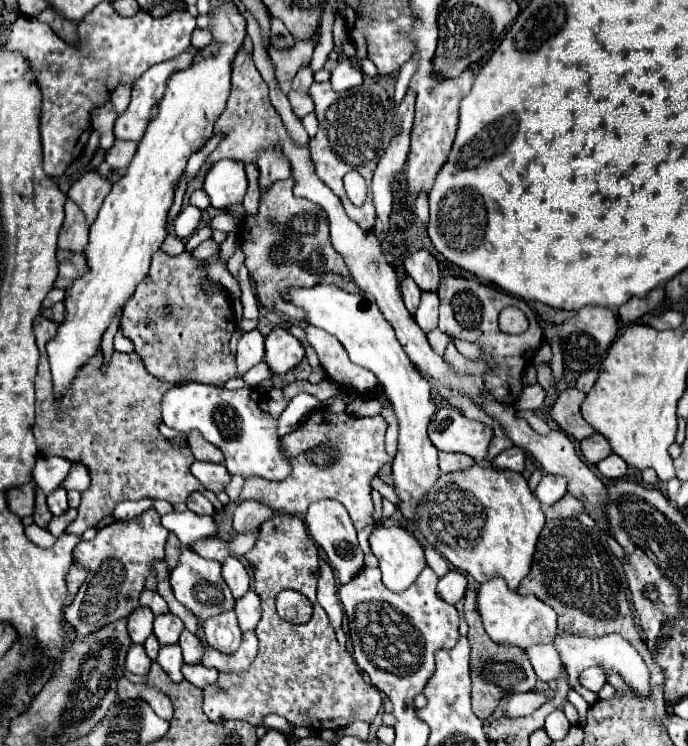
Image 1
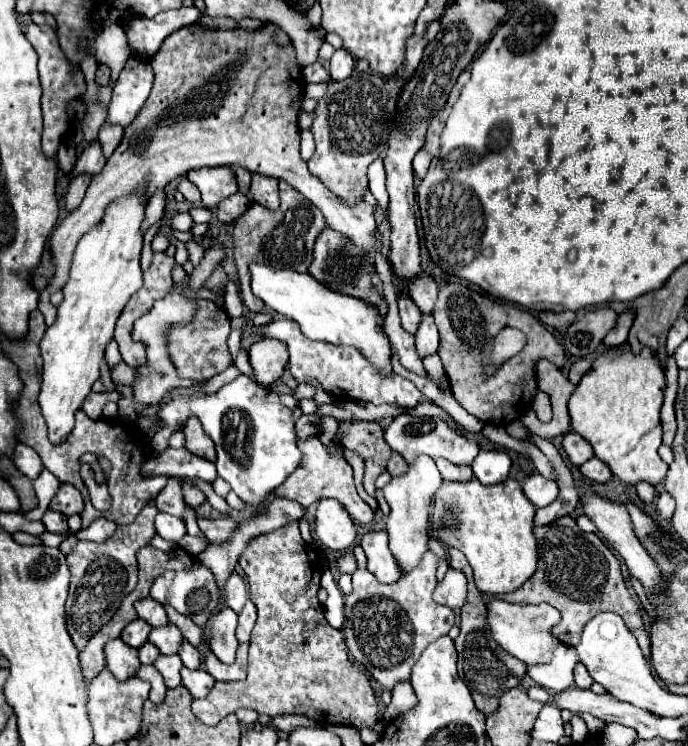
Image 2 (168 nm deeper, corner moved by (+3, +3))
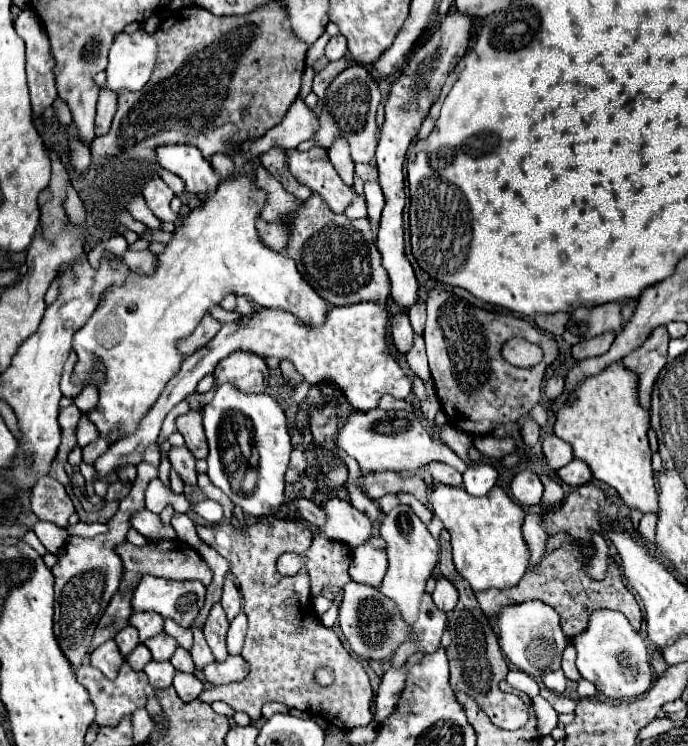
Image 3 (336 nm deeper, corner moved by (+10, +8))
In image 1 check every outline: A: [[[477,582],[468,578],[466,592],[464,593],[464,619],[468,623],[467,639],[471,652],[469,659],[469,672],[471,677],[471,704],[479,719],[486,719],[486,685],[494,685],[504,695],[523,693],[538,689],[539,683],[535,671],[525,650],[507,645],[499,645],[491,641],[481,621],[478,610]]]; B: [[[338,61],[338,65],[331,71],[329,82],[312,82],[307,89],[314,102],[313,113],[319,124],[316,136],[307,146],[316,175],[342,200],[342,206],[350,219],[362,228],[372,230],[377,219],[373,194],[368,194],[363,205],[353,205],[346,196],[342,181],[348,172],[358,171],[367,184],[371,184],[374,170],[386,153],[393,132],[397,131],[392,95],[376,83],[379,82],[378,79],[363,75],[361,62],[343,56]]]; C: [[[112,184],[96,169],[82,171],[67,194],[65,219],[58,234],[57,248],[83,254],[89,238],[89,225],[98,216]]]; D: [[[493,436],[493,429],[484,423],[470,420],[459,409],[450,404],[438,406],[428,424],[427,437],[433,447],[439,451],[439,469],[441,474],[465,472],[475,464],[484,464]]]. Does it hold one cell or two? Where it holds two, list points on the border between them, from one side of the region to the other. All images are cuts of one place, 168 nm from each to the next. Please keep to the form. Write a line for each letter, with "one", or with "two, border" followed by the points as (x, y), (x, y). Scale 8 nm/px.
A: one
B: two, border (366, 77), (357, 86), (339, 91), (331, 86), (330, 81)
C: two, border (67, 198), (71, 198), (78, 205), (88, 225)
D: two, border (439, 452), (462, 453), (475, 463)

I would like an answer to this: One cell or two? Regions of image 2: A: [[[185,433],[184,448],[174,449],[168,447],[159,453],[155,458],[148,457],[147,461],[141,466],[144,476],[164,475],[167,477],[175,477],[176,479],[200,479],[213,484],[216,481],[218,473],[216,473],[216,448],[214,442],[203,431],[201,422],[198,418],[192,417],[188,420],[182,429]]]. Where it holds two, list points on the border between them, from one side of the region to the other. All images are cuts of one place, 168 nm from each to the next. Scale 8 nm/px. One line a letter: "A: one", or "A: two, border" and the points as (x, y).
A: two, border (184, 448), (199, 456), (213, 463)

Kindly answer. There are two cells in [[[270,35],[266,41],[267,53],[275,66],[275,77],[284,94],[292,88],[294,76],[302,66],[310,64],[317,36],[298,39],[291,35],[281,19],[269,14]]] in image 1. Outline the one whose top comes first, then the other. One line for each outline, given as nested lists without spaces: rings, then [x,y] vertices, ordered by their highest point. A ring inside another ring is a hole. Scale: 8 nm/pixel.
[[[269,14],[269,19],[270,35],[268,41],[271,41],[277,49],[290,49],[290,47],[293,47],[295,37],[284,26],[284,22],[271,14]]]
[[[317,36],[308,39],[294,39],[294,46],[290,49],[277,49],[271,41],[266,41],[267,53],[275,66],[275,77],[284,94],[292,88],[294,76],[302,66],[310,64],[313,51],[317,43]]]

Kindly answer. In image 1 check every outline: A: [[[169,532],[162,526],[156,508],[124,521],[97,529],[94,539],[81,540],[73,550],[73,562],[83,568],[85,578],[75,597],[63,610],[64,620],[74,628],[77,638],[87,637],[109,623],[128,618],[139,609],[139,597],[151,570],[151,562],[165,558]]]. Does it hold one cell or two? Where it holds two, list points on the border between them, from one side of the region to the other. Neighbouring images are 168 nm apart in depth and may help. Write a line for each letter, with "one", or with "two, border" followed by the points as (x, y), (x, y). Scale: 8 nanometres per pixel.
A: one

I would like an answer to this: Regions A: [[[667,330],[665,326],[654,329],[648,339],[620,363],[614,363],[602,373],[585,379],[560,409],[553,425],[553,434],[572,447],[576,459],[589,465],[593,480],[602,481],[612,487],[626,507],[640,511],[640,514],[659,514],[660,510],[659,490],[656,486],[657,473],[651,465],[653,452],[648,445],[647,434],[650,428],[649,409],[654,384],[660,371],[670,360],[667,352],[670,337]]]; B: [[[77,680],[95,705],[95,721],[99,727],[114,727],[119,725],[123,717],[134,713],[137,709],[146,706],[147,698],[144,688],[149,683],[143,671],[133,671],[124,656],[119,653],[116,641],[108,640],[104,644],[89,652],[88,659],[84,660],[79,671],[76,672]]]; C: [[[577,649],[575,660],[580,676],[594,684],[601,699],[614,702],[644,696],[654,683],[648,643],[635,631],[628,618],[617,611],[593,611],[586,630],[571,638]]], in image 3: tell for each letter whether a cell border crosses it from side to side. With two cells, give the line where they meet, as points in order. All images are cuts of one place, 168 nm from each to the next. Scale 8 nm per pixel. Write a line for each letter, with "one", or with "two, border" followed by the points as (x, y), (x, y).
A: two, border (620, 362), (635, 375), (637, 401), (648, 410)
B: two, border (88, 659), (95, 668), (110, 679), (115, 677), (119, 668), (125, 662)
C: one

